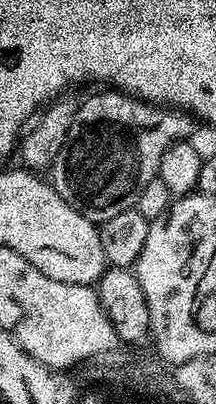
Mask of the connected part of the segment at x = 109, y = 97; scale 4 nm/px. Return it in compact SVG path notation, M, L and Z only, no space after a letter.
M96 90L93 92L96 92L93 96L88 96L84 101L82 99L79 101L76 119L72 121L72 125L70 126L68 141L62 146L58 158L51 166L50 183L53 188L58 190L58 194L62 194L62 198L66 198L66 202L70 202L70 206L74 206L74 210L78 210L78 214L82 214L87 220L91 220L93 224L98 226L106 218L114 218L114 214L122 214L122 210L130 210L137 207L139 198L142 196L142 190L146 189L146 186L149 185L152 179L160 175L162 154L166 154L166 150L172 144L179 144L191 137L188 135L192 132L194 120L189 113L173 110L167 106L148 104L140 99L140 97L130 96L123 90Z

